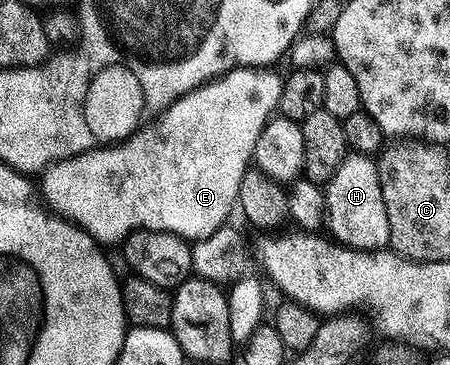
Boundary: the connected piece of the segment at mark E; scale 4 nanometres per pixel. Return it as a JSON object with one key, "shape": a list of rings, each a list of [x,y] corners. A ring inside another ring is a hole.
{"shape":[[[268,66],[235,67],[232,71],[227,71],[224,75],[217,76],[216,79],[210,79],[209,82],[204,83],[201,87],[197,87],[194,91],[189,91],[183,97],[179,97],[172,105],[164,108],[160,115],[134,131],[128,139],[116,145],[106,145],[100,149],[85,151],[81,155],[74,157],[74,159],[64,159],[50,168],[46,168],[43,173],[43,178],[45,178],[44,202],[57,214],[72,219],[92,239],[96,239],[102,244],[113,243],[116,239],[117,242],[123,241],[132,231],[140,230],[170,231],[173,235],[180,235],[186,241],[210,239],[211,236],[218,234],[224,228],[221,226],[228,221],[229,214],[235,211],[238,206],[239,181],[243,181],[243,173],[253,163],[253,150],[255,149],[255,141],[259,141],[259,133],[263,130],[265,124],[274,118],[275,112],[278,110],[281,102],[282,82],[282,76],[280,74],[277,76],[273,69]],[[69,183],[77,183],[77,187],[73,187],[73,191],[69,191]]]}

